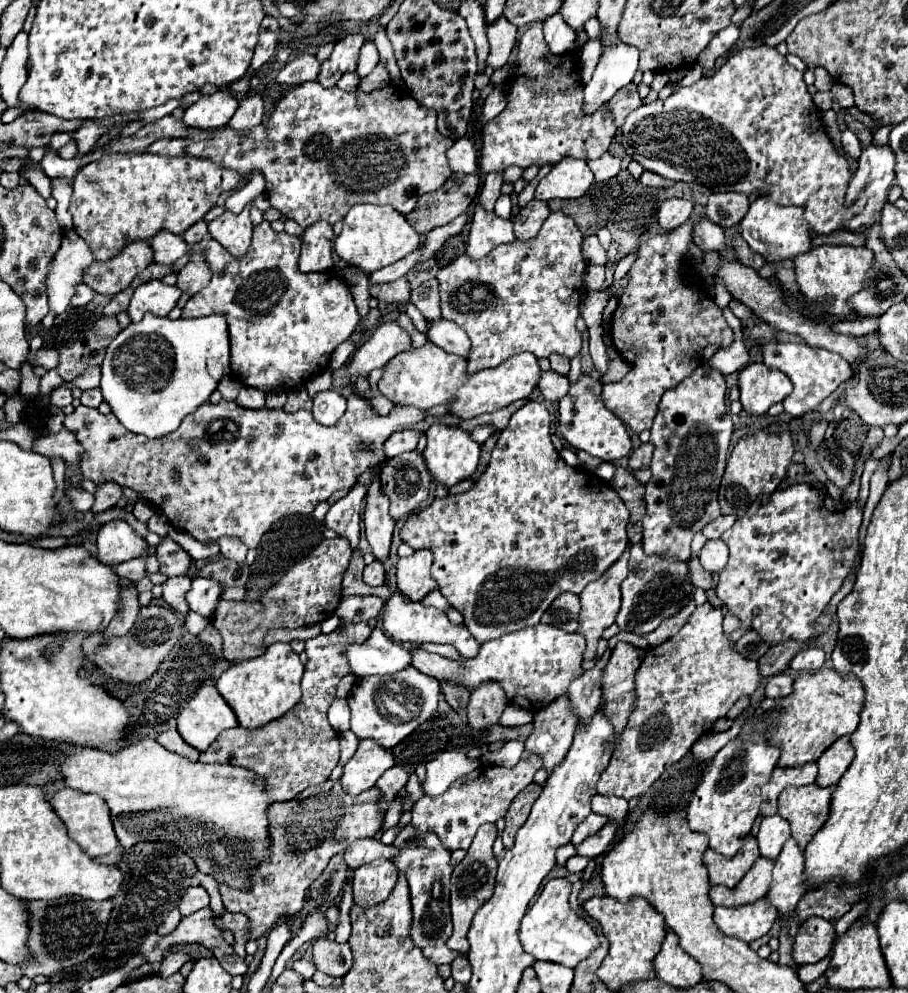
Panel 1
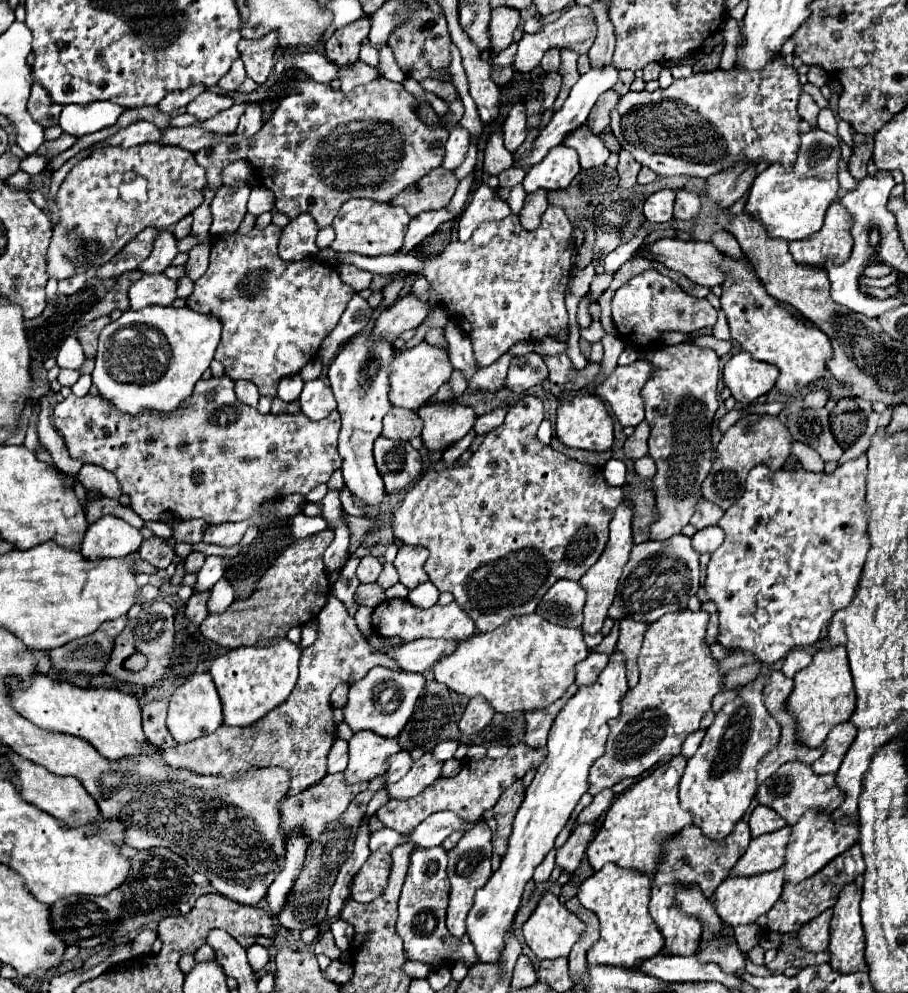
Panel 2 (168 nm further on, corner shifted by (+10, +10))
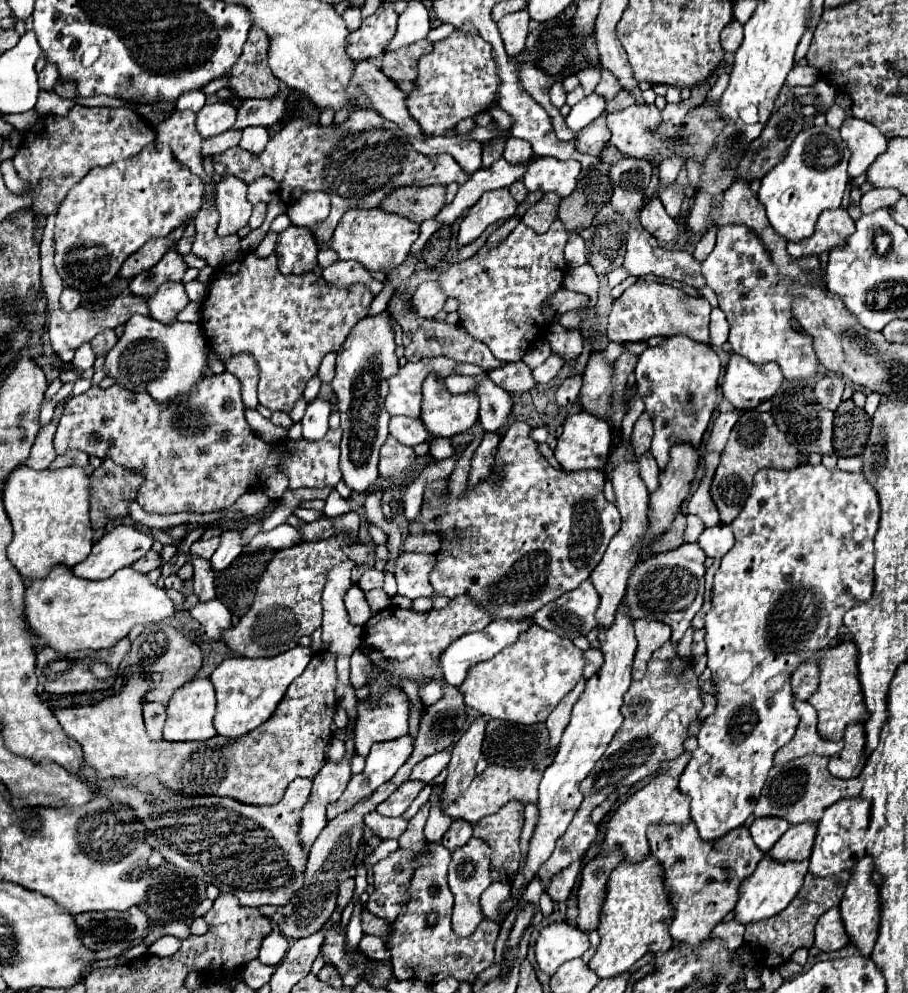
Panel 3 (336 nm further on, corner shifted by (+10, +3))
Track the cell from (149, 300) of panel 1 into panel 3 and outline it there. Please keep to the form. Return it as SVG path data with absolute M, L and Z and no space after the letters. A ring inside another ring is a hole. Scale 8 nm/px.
M167 283L167 285L161 285L159 291L147 303L153 319L165 325L171 325L177 321L177 313L187 307L189 297L183 289L183 283Z

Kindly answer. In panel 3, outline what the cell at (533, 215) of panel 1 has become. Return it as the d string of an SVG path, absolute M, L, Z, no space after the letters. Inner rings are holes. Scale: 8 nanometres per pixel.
M545 193L539 203L535 203L525 217L521 219L527 227L535 229L537 233L547 233L549 225L557 219L557 209L559 209L561 197L557 193Z

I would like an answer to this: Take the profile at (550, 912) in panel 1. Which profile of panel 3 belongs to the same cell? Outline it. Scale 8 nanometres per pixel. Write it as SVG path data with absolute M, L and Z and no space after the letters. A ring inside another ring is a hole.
M553 923L539 933L535 955L539 969L547 975L553 975L565 961L581 957L587 949L589 949L587 933L567 923Z

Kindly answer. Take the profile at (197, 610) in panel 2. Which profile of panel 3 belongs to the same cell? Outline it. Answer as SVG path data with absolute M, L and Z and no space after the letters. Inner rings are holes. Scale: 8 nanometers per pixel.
M193 557L193 567L195 567L195 593L201 597L201 601L211 601L215 599L215 585L213 585L213 569L211 563L207 559L201 557Z

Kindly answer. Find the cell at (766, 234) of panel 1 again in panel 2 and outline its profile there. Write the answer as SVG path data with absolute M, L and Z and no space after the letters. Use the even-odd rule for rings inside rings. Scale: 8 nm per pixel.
M813 128L801 134L801 150L793 172L785 172L781 166L765 168L753 182L745 212L763 222L767 236L783 240L805 240L823 226L823 216L829 204L837 198L837 158L839 140L821 128Z

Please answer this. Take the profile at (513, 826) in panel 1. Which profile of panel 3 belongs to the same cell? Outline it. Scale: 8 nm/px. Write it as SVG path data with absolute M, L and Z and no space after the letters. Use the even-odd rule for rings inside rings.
M511 801L505 809L495 815L487 815L483 821L473 825L473 837L483 839L491 849L491 877L495 883L513 883L519 861L519 835L523 829L523 805Z

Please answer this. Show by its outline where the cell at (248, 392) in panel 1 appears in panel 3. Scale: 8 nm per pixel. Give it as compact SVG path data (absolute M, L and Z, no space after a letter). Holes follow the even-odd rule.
M239 353L228 360L225 368L230 373L235 373L241 381L241 395L245 407L255 409L259 405L257 401L257 381L259 381L259 369L252 355Z

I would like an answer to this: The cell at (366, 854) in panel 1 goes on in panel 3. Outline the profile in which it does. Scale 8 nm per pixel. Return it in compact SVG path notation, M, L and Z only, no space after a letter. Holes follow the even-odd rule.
M385 839L385 841L381 841L381 845L365 859L365 865L371 867L371 865L375 865L377 861L381 861L383 857L387 857L389 853L393 853L393 851L397 851L397 849L399 849L397 839Z

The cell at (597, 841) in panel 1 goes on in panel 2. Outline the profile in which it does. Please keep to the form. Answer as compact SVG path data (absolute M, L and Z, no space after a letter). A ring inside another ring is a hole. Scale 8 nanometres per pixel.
M595 824L575 826L569 840L557 850L557 866L573 872L581 864L581 858L589 846L589 840L593 840L593 834L595 834Z

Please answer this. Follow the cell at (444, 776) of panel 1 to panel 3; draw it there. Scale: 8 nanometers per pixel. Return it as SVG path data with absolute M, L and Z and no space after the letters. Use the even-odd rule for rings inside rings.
M405 781L389 799L385 799L381 805L377 805L377 811L387 817L401 817L423 787L425 787L425 783L421 783L421 781Z

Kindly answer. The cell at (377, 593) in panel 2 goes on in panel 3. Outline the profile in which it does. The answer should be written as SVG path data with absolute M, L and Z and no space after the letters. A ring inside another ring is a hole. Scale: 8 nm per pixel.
M373 589L373 591L367 593L367 603L369 603L373 613L379 613L381 609L391 605L391 599L387 597L387 593L383 589Z

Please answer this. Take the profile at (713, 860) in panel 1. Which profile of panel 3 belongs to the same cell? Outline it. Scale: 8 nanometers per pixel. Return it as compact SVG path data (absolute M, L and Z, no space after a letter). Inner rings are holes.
M671 823L651 825L647 829L651 855L655 855L665 871L665 883L675 905L675 917L671 923L671 937L679 943L699 945L709 937L713 927L735 909L739 899L739 885L755 871L763 859L763 851L751 839L747 827L733 829L717 841L703 841L695 823Z

